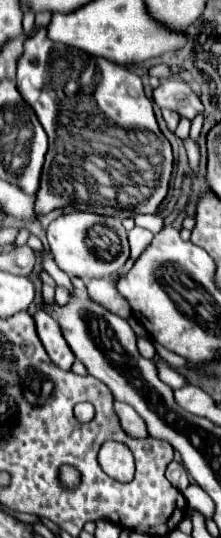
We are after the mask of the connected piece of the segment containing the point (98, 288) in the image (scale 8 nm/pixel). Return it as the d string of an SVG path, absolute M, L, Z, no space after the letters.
M90 279L86 283L86 287L88 287L90 299L94 299L98 305L104 305L104 309L108 309L124 319L128 319L132 315L126 299L118 293L114 283L110 283L106 279Z

